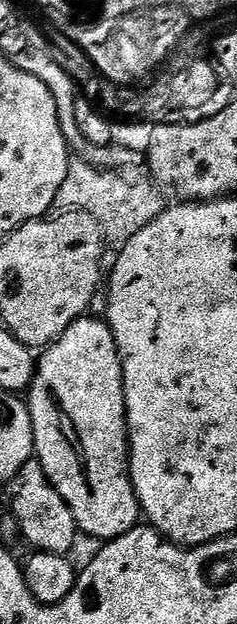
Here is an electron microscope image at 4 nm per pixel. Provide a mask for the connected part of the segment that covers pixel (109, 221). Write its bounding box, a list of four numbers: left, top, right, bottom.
[55,160,161,272]

